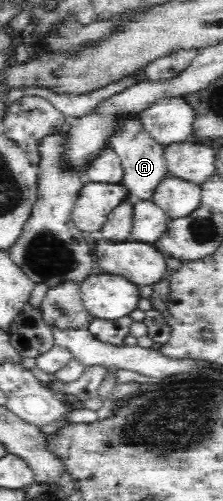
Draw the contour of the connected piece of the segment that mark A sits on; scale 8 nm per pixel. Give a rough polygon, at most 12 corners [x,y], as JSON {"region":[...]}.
{"region":[[132,122],[112,140],[122,186],[152,201],[169,174],[164,148]]}

